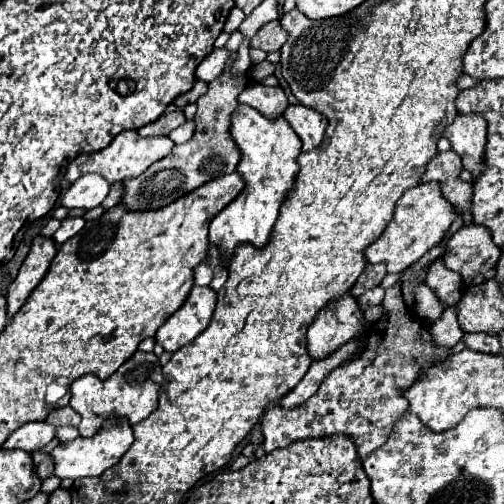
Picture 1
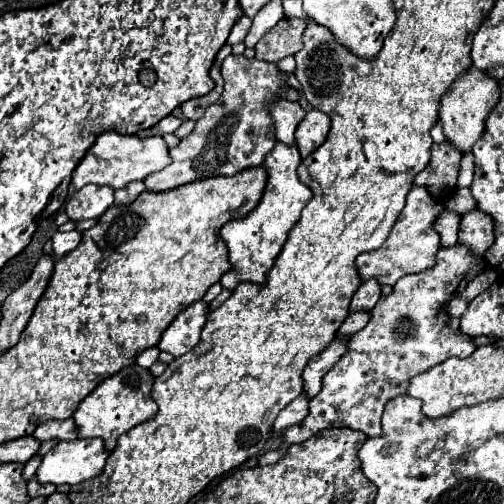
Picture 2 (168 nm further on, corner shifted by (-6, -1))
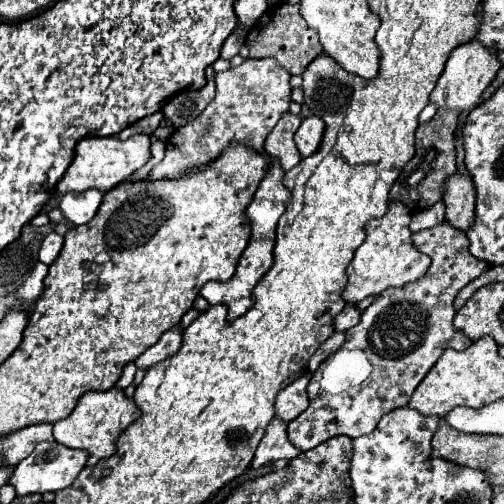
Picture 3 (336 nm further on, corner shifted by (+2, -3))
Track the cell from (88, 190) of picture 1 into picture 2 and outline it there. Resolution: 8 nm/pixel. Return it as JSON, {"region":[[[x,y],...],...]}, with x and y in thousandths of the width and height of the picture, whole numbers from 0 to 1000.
{"region":[[[175,365],[151,377],[131,401],[131,425],[143,437],[198,433],[226,405],[226,377],[214,369]]]}

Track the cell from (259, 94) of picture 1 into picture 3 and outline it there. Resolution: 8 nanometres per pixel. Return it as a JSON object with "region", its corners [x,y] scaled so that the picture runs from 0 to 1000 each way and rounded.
{"region":[[[567,226],[544,254],[540,262],[528,270],[528,286],[524,298],[540,317],[552,317],[560,337],[575,337],[587,325],[595,325],[599,310],[583,286],[583,266],[595,250],[595,230],[583,226]]]}

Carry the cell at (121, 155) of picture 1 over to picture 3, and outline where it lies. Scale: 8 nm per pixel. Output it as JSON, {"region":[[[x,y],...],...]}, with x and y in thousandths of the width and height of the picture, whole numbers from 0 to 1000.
{"region":[[[270,266],[254,278],[234,274],[167,274],[147,294],[147,317],[135,329],[131,345],[111,365],[111,381],[119,389],[147,381],[171,381],[179,373],[190,373],[198,381],[214,381],[238,361],[254,357],[274,333],[282,333],[298,317],[298,274],[290,266]]]}

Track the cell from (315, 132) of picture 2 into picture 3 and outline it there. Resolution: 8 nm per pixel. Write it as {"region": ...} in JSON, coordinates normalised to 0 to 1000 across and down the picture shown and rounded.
{"region":[[[611,230],[607,238],[599,238],[599,250],[591,254],[583,282],[595,306],[607,313],[635,294],[639,270],[643,270],[643,238],[635,230]]]}

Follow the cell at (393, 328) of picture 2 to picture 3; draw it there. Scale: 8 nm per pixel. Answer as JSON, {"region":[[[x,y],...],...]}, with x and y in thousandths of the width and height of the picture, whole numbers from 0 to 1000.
{"region":[[[885,437],[861,452],[821,460],[817,484],[857,512],[849,540],[802,571],[750,583],[718,619],[714,639],[687,659],[679,690],[655,702],[619,742],[611,762],[615,810],[571,841],[571,873],[587,889],[615,893],[675,861],[694,869],[734,861],[762,821],[810,806],[817,778],[889,687],[921,694],[937,683],[897,647],[905,623],[897,599],[913,571],[968,536],[968,524],[929,500],[925,464],[889,448]]]}

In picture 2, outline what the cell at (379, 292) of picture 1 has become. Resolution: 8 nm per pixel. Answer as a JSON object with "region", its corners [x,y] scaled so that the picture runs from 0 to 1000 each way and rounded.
{"region":[[[710,615],[710,619],[694,619],[690,631],[679,639],[675,655],[671,655],[671,667],[698,667],[702,659],[710,659],[734,631],[734,619],[730,615]]]}

